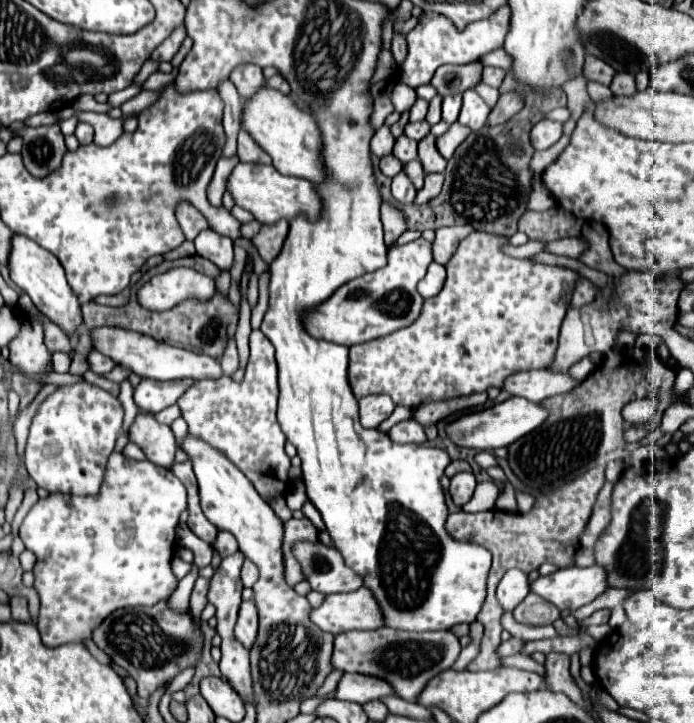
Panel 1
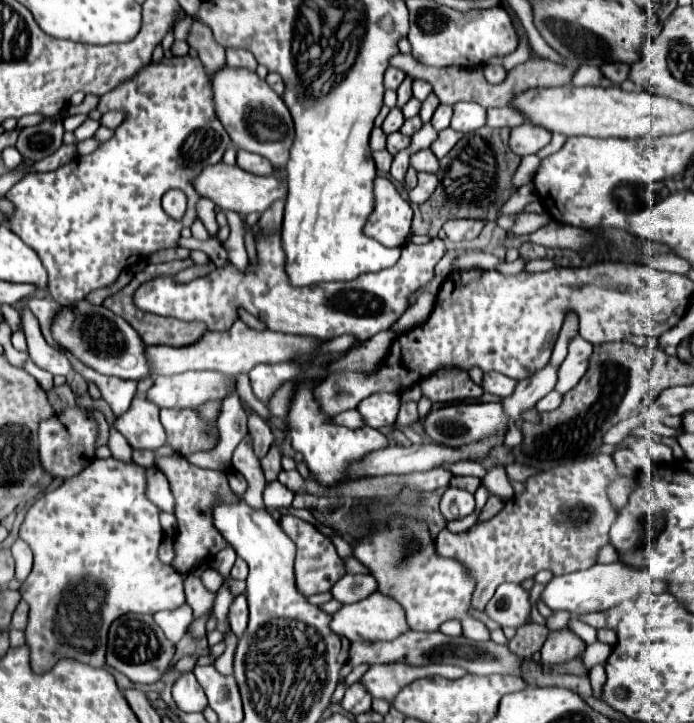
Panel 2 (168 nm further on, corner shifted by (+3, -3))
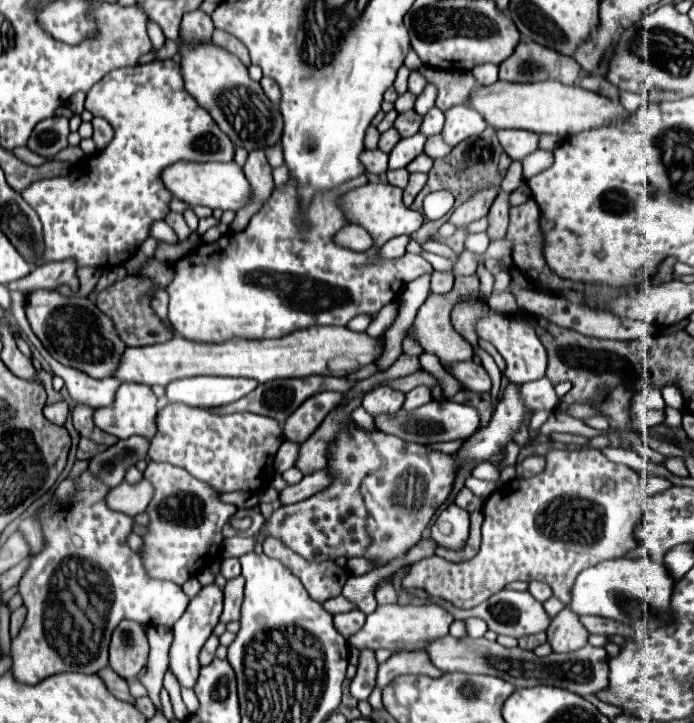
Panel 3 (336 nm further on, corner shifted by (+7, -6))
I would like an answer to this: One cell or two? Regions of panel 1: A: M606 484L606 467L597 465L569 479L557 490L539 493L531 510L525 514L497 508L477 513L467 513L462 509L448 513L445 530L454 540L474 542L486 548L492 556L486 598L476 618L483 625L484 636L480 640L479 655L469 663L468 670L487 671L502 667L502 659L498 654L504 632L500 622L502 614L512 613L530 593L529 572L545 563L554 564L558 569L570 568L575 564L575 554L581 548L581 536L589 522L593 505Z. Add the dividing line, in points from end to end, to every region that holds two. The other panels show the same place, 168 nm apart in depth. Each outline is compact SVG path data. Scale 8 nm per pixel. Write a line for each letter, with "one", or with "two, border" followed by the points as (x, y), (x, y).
A: two, border (527, 575), (521, 569), (511, 568), (498, 581), (495, 596), (504, 611)

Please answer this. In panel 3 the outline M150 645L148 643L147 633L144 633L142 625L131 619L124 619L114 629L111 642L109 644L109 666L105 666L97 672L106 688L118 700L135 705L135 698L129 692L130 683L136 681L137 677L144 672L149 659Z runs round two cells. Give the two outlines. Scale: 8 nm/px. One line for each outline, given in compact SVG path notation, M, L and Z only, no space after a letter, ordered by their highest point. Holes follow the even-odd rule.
M124 619L114 629L109 644L109 666L113 672L134 682L144 672L149 659L150 645L142 625Z
M105 666L97 672L97 676L104 681L111 695L114 695L120 701L135 705L135 698L129 692L130 682L119 676L117 672L113 672L112 667Z

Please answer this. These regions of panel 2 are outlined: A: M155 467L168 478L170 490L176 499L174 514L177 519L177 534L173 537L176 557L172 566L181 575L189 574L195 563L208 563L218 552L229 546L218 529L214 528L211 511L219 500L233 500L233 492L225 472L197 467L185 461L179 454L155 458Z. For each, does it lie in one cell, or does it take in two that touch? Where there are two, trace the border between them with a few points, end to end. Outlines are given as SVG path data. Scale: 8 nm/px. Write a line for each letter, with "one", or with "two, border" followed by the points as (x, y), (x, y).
A: one

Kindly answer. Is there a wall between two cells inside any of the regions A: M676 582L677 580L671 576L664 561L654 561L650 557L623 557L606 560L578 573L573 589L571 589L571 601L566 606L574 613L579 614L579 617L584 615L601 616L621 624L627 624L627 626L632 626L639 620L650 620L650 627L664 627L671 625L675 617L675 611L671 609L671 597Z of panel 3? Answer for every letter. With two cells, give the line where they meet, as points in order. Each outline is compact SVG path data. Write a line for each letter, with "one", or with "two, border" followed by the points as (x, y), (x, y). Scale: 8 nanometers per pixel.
A: one

